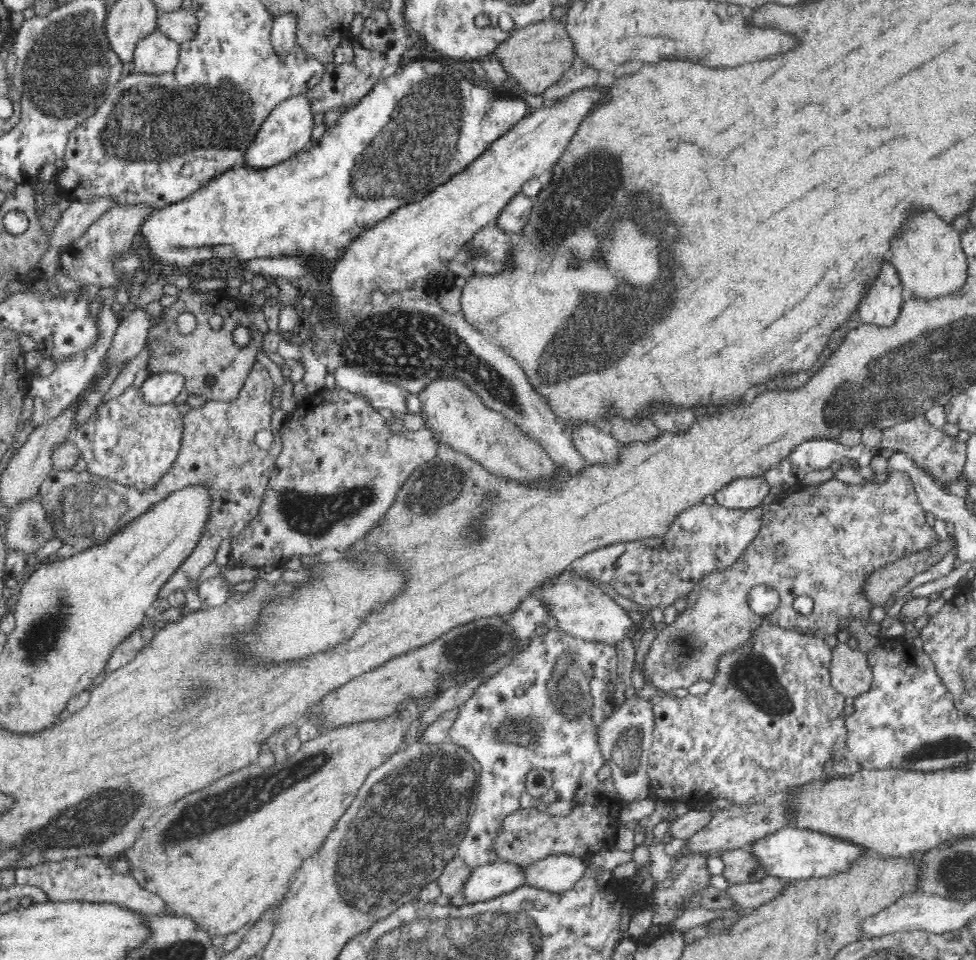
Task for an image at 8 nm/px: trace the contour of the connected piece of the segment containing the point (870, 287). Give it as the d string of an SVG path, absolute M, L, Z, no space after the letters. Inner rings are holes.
M880 260L876 274L862 286L858 314L869 323L890 324L898 316L903 292L894 266Z

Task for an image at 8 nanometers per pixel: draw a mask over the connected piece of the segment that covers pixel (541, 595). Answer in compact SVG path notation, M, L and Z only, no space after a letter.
M569 567L542 580L542 584L536 586L530 596L539 602L548 616L556 620L560 630L569 635L585 640L606 640L616 645L618 640L622 640L628 634L630 621L624 609L601 591L594 582L580 577L578 572Z

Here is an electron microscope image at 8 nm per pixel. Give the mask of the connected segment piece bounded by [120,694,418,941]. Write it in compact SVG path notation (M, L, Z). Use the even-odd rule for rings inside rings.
M412 694L401 699L396 705L396 708L385 717L378 719L368 719L356 724L347 724L335 728L334 730L322 732L316 735L310 740L302 742L300 749L290 758L284 758L284 762L272 762L272 765L266 765L265 767L257 764L246 765L246 768L240 768L224 778L220 778L218 782L212 782L210 786L198 790L198 792L192 792L192 794L186 794L182 796L172 808L168 808L154 826L148 826L143 828L135 841L126 847L120 854L128 860L128 872L132 875L139 884L142 890L147 890L151 894L156 895L157 898L164 903L164 914L168 916L188 917L200 932L205 934L208 940L214 940L218 936L225 936L232 934L240 930L247 924L252 924L259 919L259 916L263 913L263 910L270 903L282 902L286 891L288 890L288 882L290 878L294 876L292 872L296 868L300 868L302 858L306 857L306 854L310 854L312 848L316 848L320 844L320 840L328 834L332 822L346 810L346 806L350 804L350 800L354 798L354 794L358 792L358 788L363 785L365 778L370 774L371 770L374 770L377 766L382 765L388 758L391 758L398 750L398 746L401 741L401 736L408 726L408 723L415 717L417 711L417 700Z

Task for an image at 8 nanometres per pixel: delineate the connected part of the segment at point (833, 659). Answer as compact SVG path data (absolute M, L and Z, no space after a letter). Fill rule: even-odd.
M840 642L830 648L828 672L832 687L845 697L856 697L871 686L873 676L865 654Z

